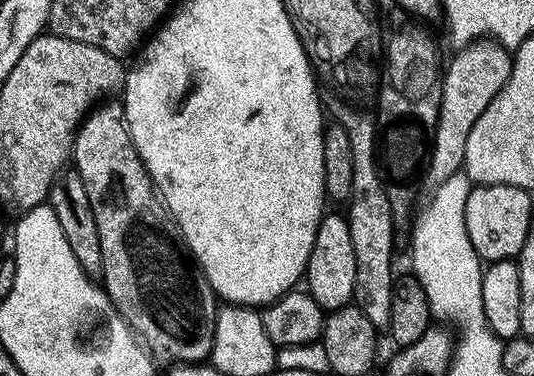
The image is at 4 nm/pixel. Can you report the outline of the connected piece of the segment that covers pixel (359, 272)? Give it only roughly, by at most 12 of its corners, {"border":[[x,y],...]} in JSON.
{"border":[[336,100],[353,150],[346,219],[355,307],[387,329],[398,237],[376,165],[378,125]]}

